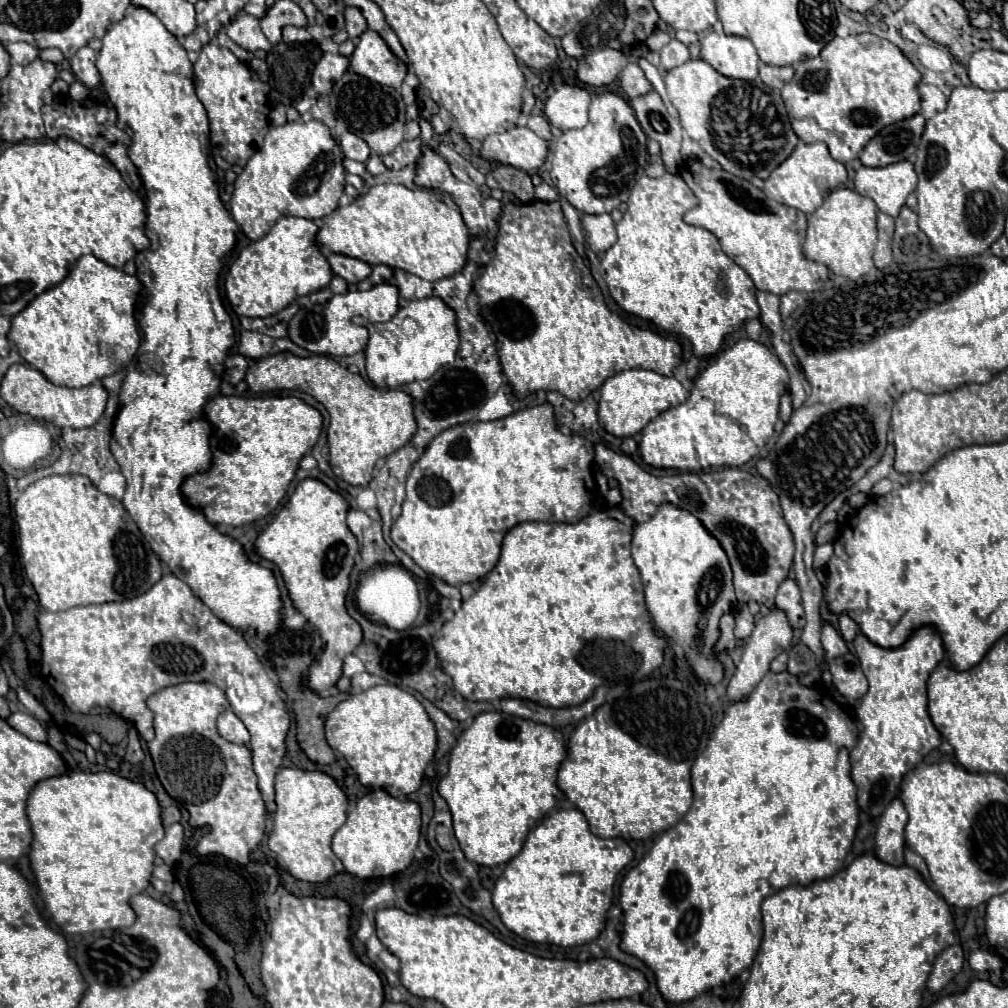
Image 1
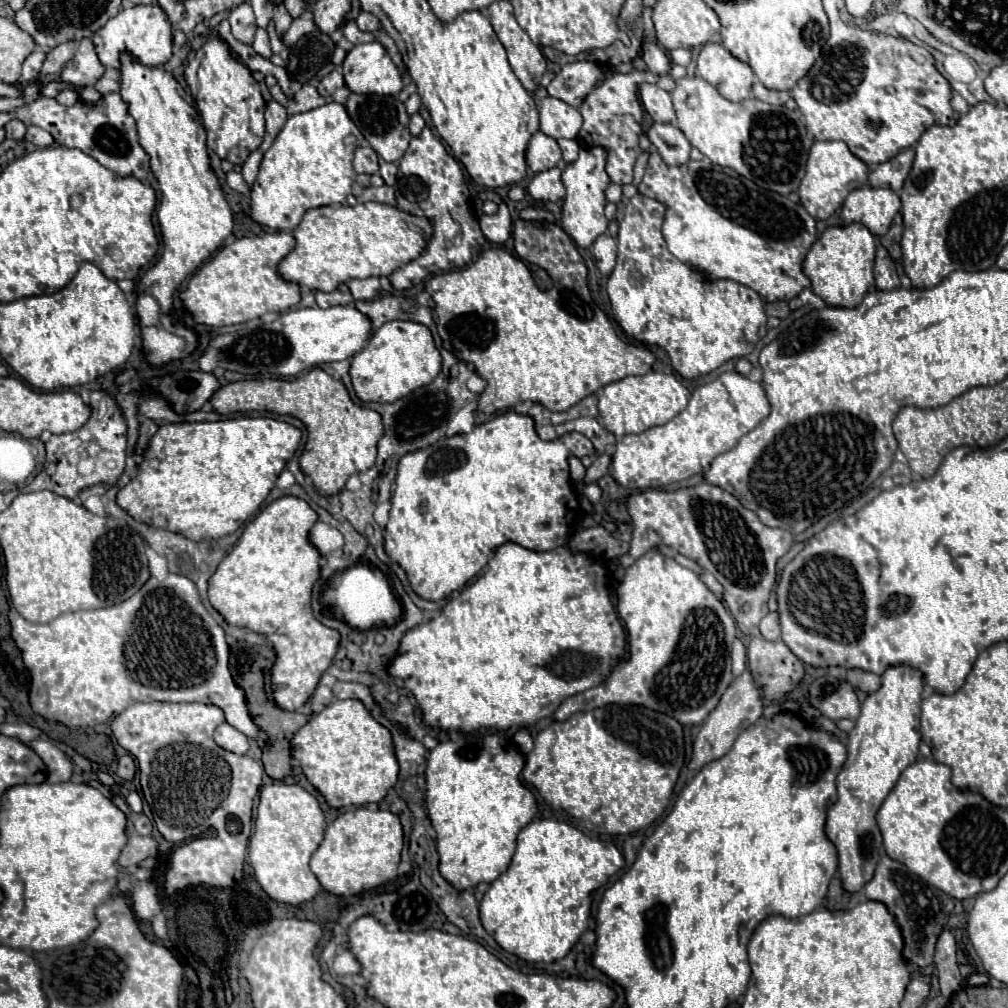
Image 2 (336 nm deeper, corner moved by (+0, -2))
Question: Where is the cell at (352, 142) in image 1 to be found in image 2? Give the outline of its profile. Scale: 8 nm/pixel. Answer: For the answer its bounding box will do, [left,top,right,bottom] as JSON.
[353,146,379,174]

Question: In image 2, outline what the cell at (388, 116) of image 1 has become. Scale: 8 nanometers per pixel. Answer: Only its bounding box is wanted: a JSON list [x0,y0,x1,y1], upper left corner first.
[345,92,409,162]

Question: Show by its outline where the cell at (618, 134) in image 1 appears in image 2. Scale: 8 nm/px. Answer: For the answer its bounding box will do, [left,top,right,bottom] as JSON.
[559,146,611,248]

